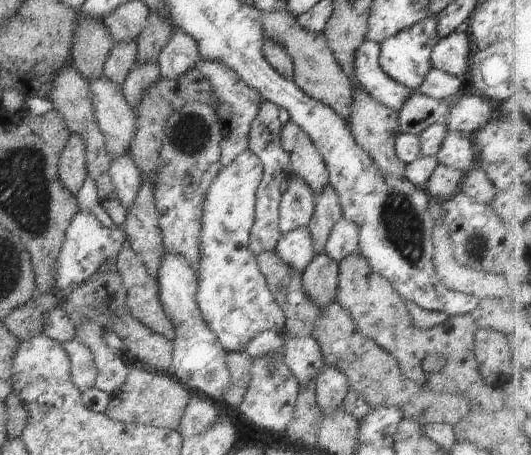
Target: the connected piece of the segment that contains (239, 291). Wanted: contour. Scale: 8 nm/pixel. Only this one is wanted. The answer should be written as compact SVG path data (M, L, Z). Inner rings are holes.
M253 152L239 154L228 166L219 170L205 194L201 214L200 258L196 269L195 303L206 326L217 336L225 352L244 351L244 347L262 331L280 333L286 321L259 271L256 256L249 251L249 236L253 229L256 193L264 171Z

